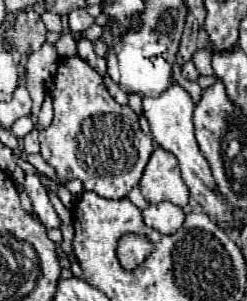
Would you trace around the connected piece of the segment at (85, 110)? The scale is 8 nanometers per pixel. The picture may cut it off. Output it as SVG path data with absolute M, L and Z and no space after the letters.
M78 54L60 60L58 72L54 76L52 100L54 100L54 118L52 118L52 124L40 132L40 154L50 166L54 166L58 174L58 182L64 184L76 178L82 182L84 190L92 190L102 198L112 198L112 200L126 198L126 194L134 186L138 186L144 166L148 164L148 158L154 150L152 138L142 134L138 126L138 116L132 112L132 108L120 106L108 94L100 74Z

